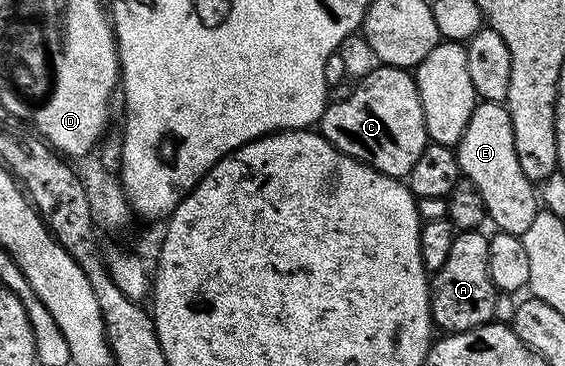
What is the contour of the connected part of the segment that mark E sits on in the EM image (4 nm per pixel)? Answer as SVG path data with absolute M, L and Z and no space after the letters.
M479 101L472 120L468 120L468 128L464 128L464 136L458 141L456 153L465 181L476 184L480 196L484 196L489 221L494 221L504 234L521 236L528 231L540 209L540 194L535 183L524 176L520 160L516 160L512 116L503 103Z

